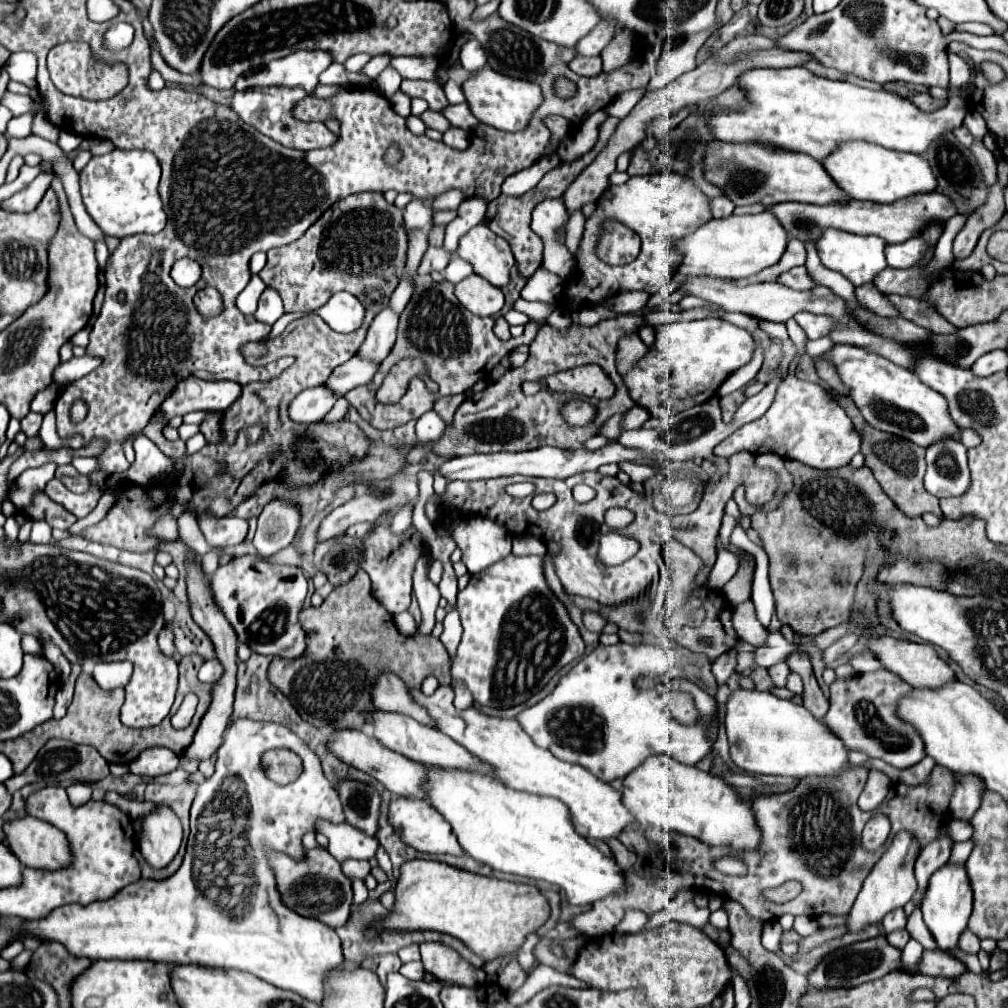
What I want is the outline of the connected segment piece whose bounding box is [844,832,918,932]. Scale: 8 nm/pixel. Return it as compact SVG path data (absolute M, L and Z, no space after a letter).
M902 832L894 838L894 842L890 844L888 852L884 852L884 856L878 860L878 864L872 868L872 872L868 874L868 878L864 880L864 886L850 910L850 914L846 916L846 930L848 932L860 932L866 926L878 924L882 922L882 918L896 910L902 908L906 902L910 902L910 898L916 892L916 878L914 878L914 860L918 856L918 842Z

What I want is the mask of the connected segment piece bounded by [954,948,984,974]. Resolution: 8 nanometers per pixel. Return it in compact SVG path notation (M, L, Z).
M955 948L954 956L962 960L962 962L966 964L969 971L975 974L981 974L984 972L983 969L981 968L977 955L974 956L974 955L966 954L962 952L959 948Z

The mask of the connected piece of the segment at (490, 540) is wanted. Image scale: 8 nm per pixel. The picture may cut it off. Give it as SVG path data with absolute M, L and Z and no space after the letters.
M470 516L464 518L454 530L452 536L462 548L462 562L470 574L482 572L498 560L506 558L512 550L512 534L498 522L488 516Z

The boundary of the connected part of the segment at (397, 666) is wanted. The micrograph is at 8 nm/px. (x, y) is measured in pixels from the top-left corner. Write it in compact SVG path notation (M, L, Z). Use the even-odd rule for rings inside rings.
M360 570L350 584L334 588L320 608L304 608L300 612L300 624L308 636L306 652L294 660L274 658L270 664L270 682L278 686L290 698L300 716L316 728L326 724L340 730L362 728L368 714L376 710L372 704L372 690L378 674L384 670L400 676L410 688L420 688L426 676L436 676L440 686L450 684L450 656L444 644L434 636L402 636L394 626L390 612L386 612L386 608L372 596L370 576L364 570Z

